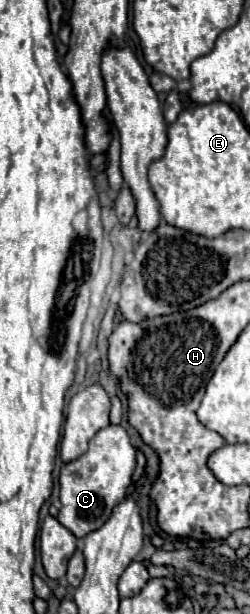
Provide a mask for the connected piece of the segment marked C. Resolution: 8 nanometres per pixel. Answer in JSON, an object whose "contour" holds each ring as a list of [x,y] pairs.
{"contour":[[[108,425],[100,429],[92,439],[88,451],[64,463],[60,469],[60,513],[58,521],[72,531],[78,539],[86,537],[90,531],[100,529],[110,517],[116,503],[126,495],[128,485],[132,483],[132,473],[136,469],[136,451],[130,443],[130,437],[122,425]]]}

